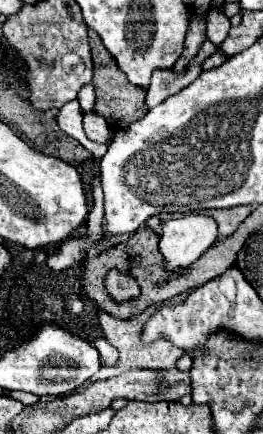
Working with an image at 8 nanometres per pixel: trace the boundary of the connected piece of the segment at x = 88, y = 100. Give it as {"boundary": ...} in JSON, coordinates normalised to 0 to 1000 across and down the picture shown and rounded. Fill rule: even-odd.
{"boundary":[[[335,194],[304,207],[297,217],[297,235],[304,235],[304,249],[312,258],[350,258],[357,253],[357,198]]]}

